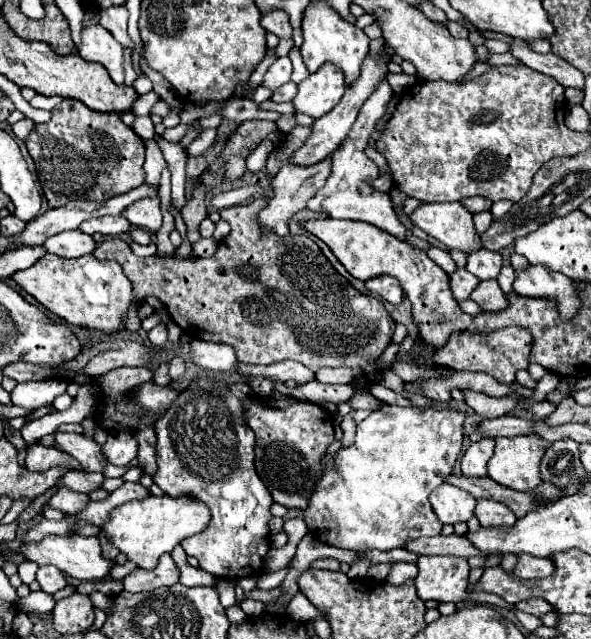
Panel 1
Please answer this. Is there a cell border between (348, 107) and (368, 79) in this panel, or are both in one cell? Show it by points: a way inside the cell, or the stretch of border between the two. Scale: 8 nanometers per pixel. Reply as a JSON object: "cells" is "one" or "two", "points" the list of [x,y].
{"cells":"one","points":[[360,93]]}

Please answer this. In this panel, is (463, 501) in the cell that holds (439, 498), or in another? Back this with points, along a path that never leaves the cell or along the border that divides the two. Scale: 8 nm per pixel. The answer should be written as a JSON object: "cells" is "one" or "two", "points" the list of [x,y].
{"cells":"one","points":[[451,495]]}

